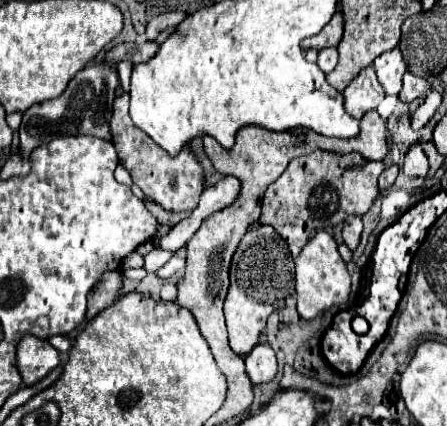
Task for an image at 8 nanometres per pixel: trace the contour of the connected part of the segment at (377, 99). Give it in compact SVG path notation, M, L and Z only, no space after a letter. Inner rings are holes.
M373 67L363 69L353 79L353 83L343 91L343 97L345 111L355 119L361 119L367 111L375 111L377 105L385 99L385 91L375 77L375 69Z

